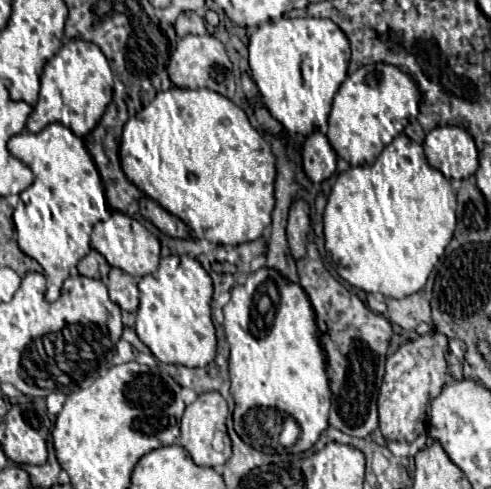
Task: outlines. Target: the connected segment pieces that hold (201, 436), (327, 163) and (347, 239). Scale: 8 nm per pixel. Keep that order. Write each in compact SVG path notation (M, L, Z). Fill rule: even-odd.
M205 392L185 408L185 414L181 420L181 436L177 444L189 452L189 456L197 466L215 468L215 466L223 466L229 460L231 440L227 436L225 420L227 420L227 402L219 392Z
M313 132L303 142L303 170L315 186L329 180L335 174L337 154L329 146L329 140L321 132Z
M401 134L385 146L375 164L349 168L337 176L323 214L327 256L331 256L337 274L359 290L369 294L381 292L387 298L411 296L425 286L433 266L451 242L457 227L456 207L451 182L427 164L421 144Z

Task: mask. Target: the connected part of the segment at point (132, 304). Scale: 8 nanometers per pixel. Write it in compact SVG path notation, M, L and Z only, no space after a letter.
M112 267L107 277L109 298L122 310L135 312L139 306L139 289L135 278Z

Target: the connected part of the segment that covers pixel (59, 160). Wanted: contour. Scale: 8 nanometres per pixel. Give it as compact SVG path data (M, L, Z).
M59 122L49 124L37 134L23 130L9 140L7 148L35 174L35 182L19 194L21 200L13 212L17 244L23 254L31 256L43 266L47 278L45 296L49 302L55 302L63 282L71 275L71 268L85 254L89 254L91 230L95 222L107 220L111 216L101 176L81 138Z

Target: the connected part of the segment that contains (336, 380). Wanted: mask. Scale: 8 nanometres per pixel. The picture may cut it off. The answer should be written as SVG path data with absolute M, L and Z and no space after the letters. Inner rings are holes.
M315 242L307 244L307 254L303 260L297 262L297 270L299 270L299 284L301 288L307 292L311 306L315 310L315 322L323 322L325 330L319 330L319 340L325 352L325 360L327 360L327 376L329 376L329 386L331 386L331 414L329 414L329 426L349 434L349 436L357 436L357 438L369 438L377 428L379 428L379 412L377 412L377 396L379 396L379 388L383 382L383 374L385 374L385 360L387 360L387 348L389 348L389 340L393 336L391 330L391 322L387 318L383 318L381 314L369 310L369 306L365 306L365 302L357 296L351 294L347 288L343 288L325 268L321 254L317 250Z

